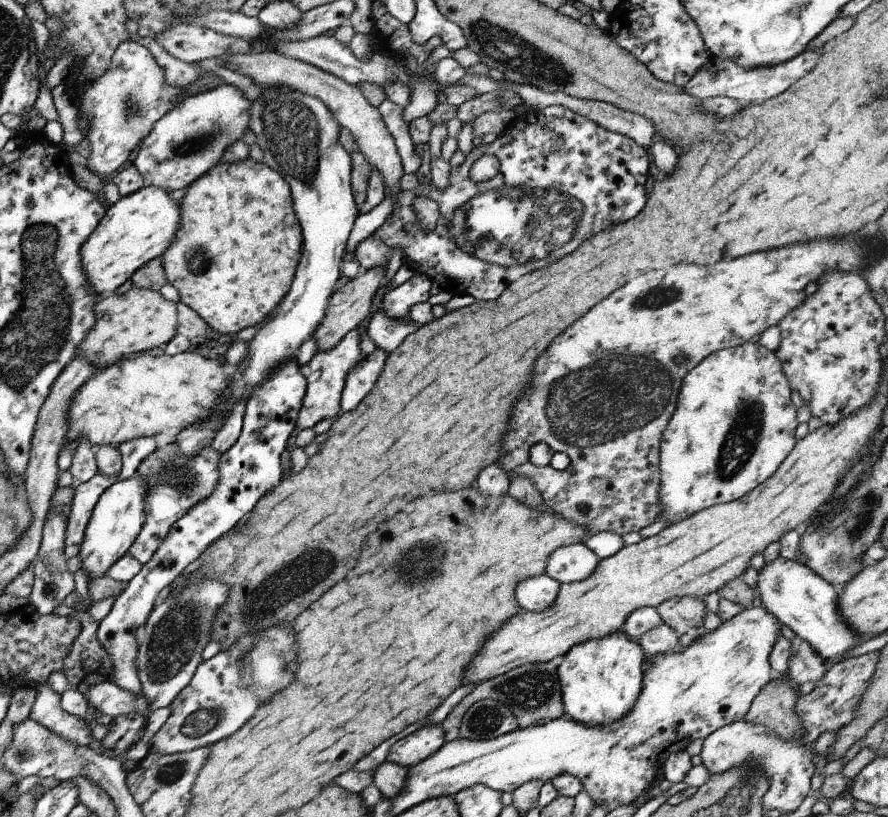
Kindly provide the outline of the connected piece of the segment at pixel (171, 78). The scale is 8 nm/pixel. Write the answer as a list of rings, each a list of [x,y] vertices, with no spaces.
[[[129,18],[125,20],[125,27],[129,35],[128,39],[145,46],[147,51],[151,53],[151,57],[153,57],[156,63],[163,69],[164,79],[168,85],[178,87],[187,86],[187,84],[191,84],[193,80],[201,77],[205,72],[197,66],[197,63],[186,63],[167,54],[165,49],[162,49],[151,35],[139,37],[136,33],[139,26],[135,24],[133,20],[129,20]]]

